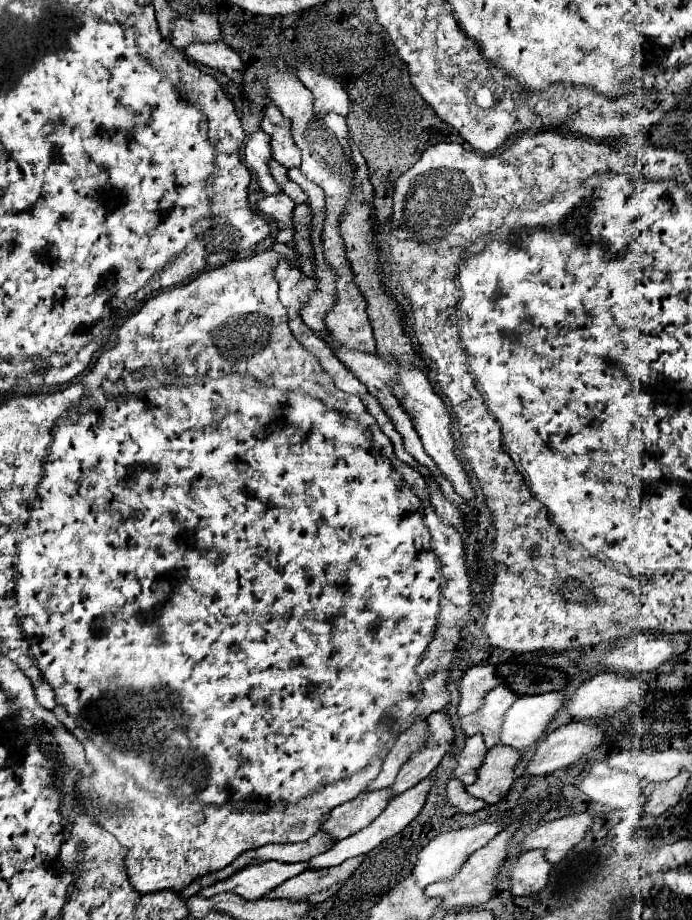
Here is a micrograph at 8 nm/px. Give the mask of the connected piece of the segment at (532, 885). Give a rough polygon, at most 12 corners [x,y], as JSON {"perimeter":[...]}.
{"perimeter":[[543,851],[523,853],[511,871],[511,893],[541,891],[553,863]]}

